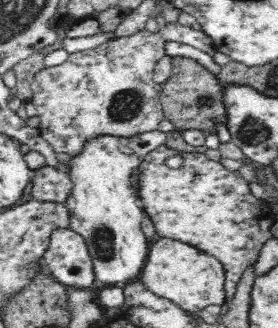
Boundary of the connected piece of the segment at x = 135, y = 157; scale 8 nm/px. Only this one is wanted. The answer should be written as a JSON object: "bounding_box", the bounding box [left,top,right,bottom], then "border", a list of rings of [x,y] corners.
{"bounding_box":[66,129,165,309],"border":[[[159,129],[129,139],[103,137],[93,140],[83,154],[71,160],[70,176],[74,178],[74,192],[66,200],[71,211],[70,229],[78,232],[86,240],[92,258],[93,280],[96,286],[101,287],[100,295],[108,309],[122,309],[125,306],[126,296],[123,288],[139,282],[146,267],[151,240],[143,232],[141,224],[143,211],[137,205],[137,199],[129,187],[129,174],[152,150],[165,145],[165,138],[165,133]]]}

